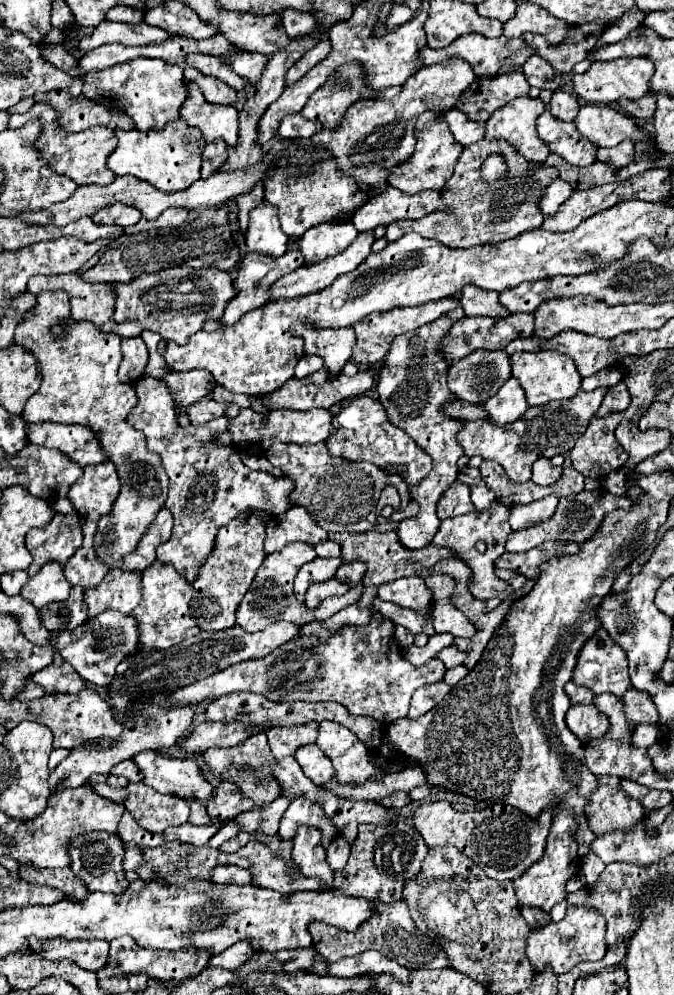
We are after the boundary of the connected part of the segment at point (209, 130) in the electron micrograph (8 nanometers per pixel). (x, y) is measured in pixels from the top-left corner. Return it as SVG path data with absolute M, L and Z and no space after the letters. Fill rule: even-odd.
M196 85L188 87L188 97L180 109L180 117L186 119L188 125L198 127L206 141L224 139L230 147L236 145L238 109L234 105L220 107L208 103Z

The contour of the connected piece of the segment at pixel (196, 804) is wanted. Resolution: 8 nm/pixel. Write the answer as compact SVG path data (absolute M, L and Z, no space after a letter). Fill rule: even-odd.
M194 799L194 801L190 801L190 819L188 819L188 823L192 823L192 825L208 825L210 823L210 817L208 817L208 813L206 813L206 807L200 803L200 799Z

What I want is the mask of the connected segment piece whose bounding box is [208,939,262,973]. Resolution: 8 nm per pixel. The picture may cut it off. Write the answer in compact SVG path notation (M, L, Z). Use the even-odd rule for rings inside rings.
M244 939L244 941L238 941L234 943L232 947L228 947L224 953L220 955L212 955L212 959L208 961L208 967L222 967L226 971L238 971L244 963L250 961L252 955L260 955L262 951L256 951L252 947L252 941L250 939Z

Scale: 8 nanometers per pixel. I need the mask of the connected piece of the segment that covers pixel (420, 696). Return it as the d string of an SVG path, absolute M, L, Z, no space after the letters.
M444 681L428 685L428 687L420 687L410 701L410 711L408 711L408 719L418 719L420 715L424 715L426 711L430 711L432 707L436 707L450 691L450 685L446 685Z

